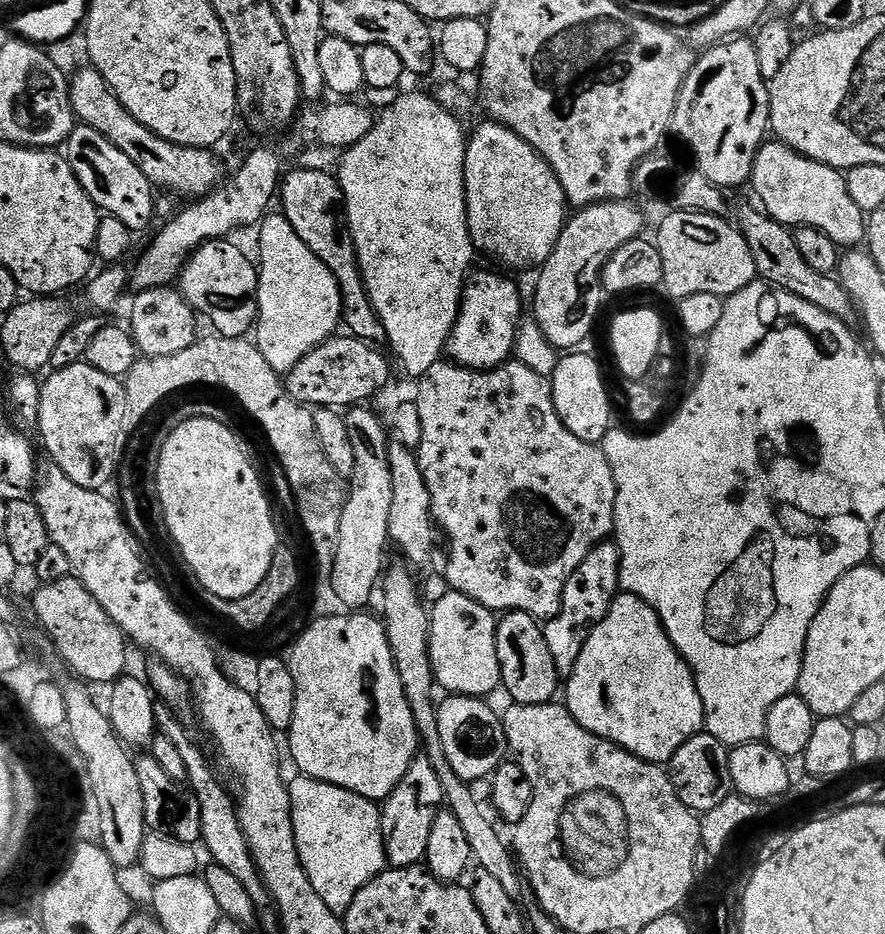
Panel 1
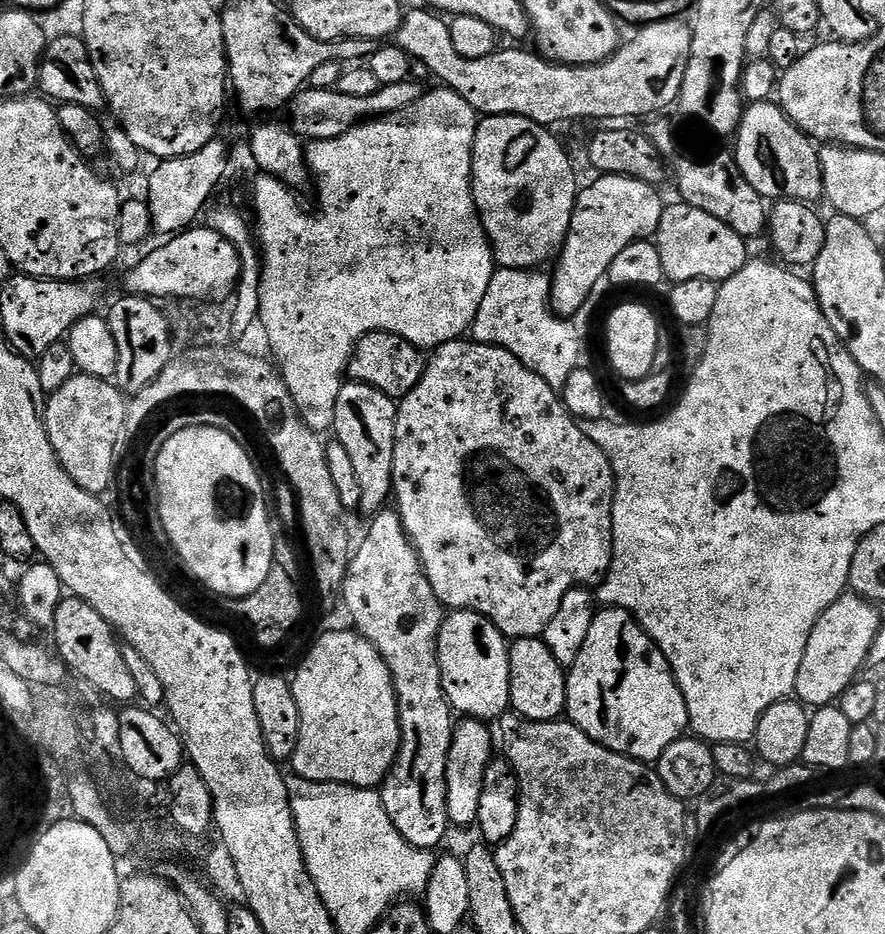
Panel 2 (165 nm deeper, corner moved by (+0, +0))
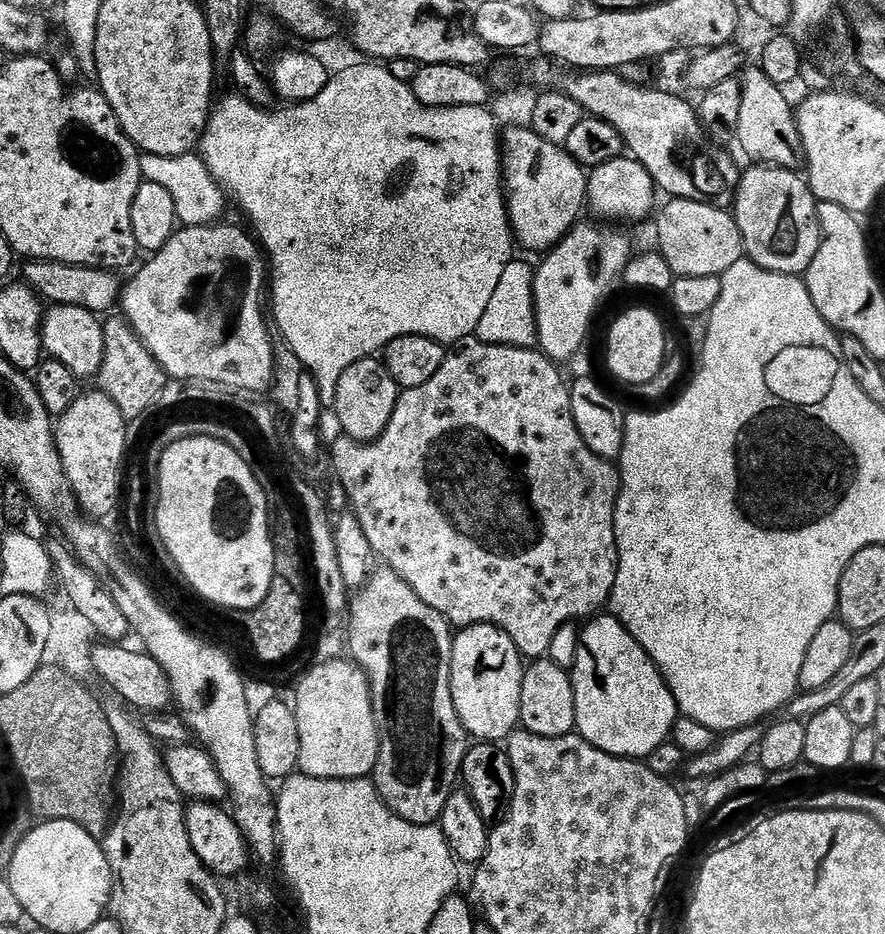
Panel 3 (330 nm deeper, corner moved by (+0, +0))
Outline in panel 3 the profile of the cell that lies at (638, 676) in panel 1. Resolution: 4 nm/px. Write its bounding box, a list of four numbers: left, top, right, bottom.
[570,615,678,761]

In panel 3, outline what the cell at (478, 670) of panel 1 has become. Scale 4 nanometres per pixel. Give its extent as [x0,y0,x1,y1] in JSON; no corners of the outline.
[452,624,526,742]

